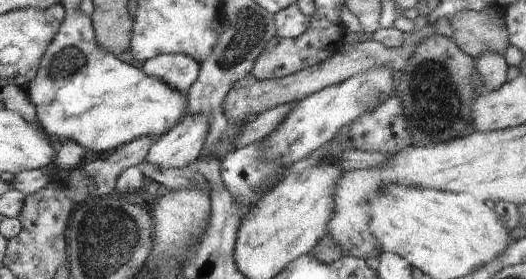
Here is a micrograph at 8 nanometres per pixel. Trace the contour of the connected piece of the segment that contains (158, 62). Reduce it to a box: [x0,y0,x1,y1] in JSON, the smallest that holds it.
[142,54,200,92]

